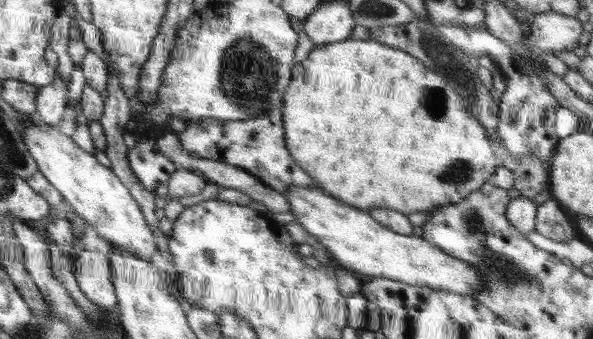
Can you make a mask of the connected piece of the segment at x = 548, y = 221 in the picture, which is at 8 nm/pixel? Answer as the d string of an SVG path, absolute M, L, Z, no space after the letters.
M553 198L536 207L535 231L559 242L570 241L576 236L575 229L559 206L559 201Z

